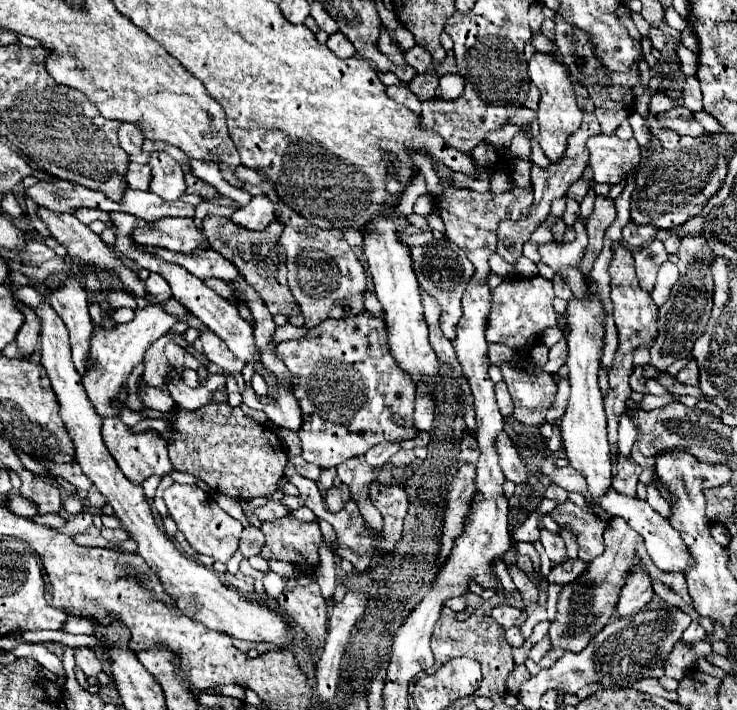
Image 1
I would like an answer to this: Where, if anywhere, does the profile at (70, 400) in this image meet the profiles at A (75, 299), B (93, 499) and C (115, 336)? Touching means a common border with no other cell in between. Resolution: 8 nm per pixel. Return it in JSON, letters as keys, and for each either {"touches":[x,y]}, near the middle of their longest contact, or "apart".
{"A":{"touches":[67,333]},"B":{"touches":[100,492]},"C":{"touches":[89,399]}}

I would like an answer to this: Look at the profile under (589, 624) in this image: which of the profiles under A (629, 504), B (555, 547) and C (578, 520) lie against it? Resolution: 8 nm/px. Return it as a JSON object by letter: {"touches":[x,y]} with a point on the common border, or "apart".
{"A":{"touches":[636,532]},"B":"apart","C":{"touches":[603,545]}}

